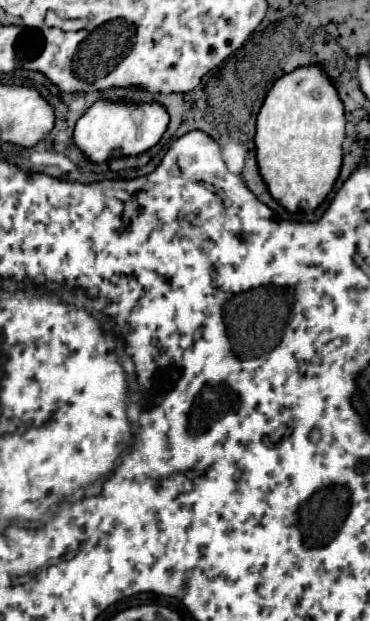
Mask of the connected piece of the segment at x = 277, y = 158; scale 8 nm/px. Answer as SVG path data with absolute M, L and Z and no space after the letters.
M296 68L296 72L290 72L288 76L276 80L258 112L254 144L260 176L266 182L272 198L282 208L286 208L286 212L312 214L332 192L342 166L344 126L344 106L336 96L336 88L332 88L332 84L324 80L324 72L320 72L320 68Z

